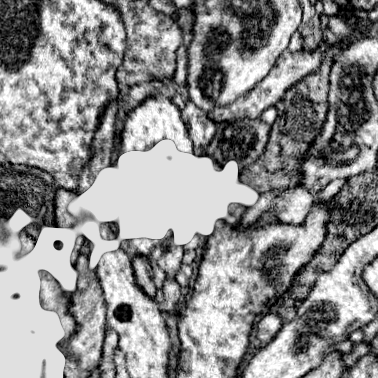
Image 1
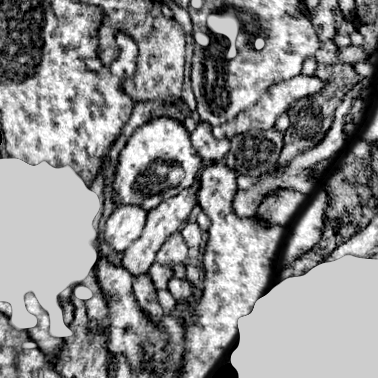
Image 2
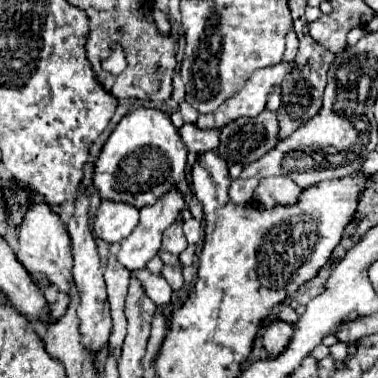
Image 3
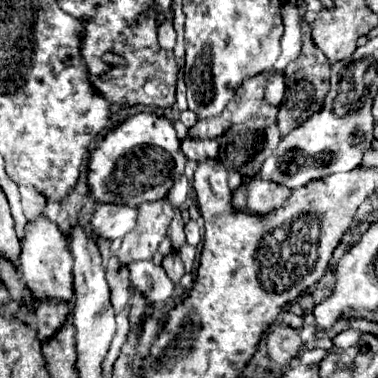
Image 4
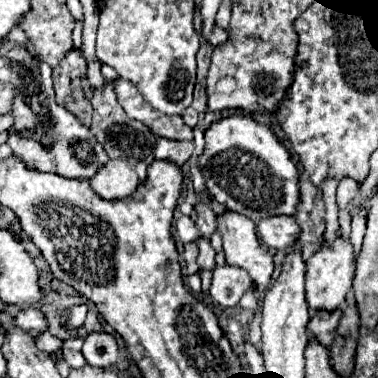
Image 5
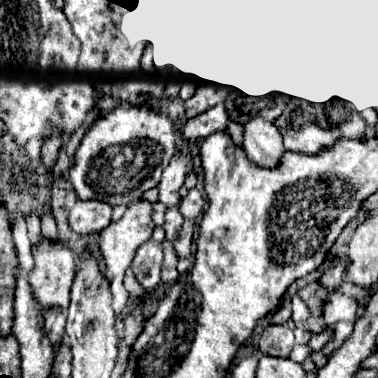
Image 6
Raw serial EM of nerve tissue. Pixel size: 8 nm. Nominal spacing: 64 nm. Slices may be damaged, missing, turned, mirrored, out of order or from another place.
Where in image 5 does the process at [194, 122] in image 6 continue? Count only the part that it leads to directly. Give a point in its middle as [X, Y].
[179, 152]

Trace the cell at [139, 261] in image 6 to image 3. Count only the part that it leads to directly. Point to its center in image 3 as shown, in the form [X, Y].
[158, 290]

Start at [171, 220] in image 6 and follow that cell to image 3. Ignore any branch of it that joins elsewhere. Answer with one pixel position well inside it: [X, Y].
[175, 279]

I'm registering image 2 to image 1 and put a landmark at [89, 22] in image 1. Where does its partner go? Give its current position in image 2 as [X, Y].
[97, 31]

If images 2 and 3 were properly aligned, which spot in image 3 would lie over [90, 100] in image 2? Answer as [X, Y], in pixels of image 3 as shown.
[80, 96]

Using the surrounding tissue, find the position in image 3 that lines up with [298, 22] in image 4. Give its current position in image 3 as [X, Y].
[295, 21]

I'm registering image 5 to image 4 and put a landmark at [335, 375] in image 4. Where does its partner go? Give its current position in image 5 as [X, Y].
[49, 373]

